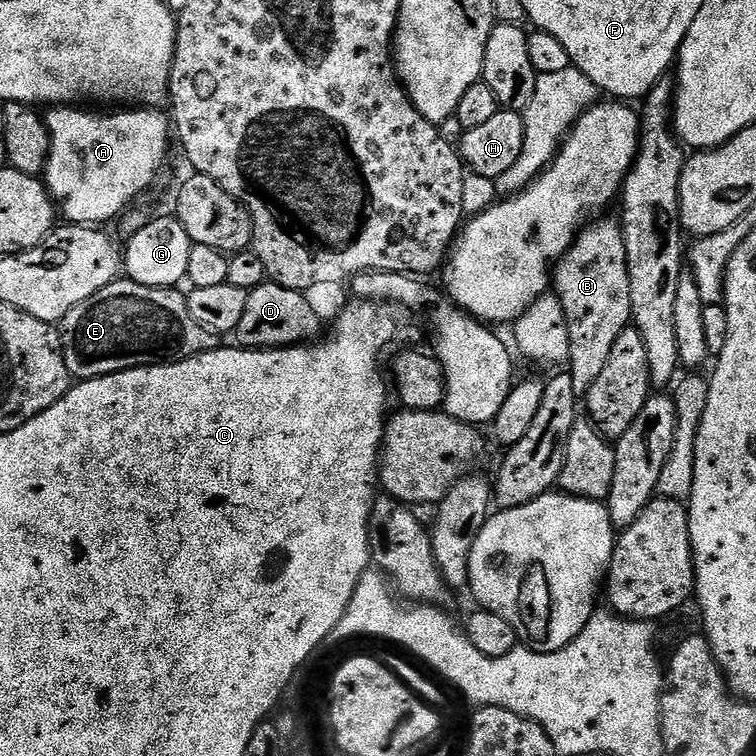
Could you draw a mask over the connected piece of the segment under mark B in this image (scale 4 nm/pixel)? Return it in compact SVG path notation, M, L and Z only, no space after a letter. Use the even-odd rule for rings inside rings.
M597 218L581 228L566 255L554 265L550 277L554 295L562 302L566 326L570 330L570 354L566 370L572 375L574 394L587 397L598 374L610 362L618 334L632 324L630 274L626 262L626 242L619 219Z

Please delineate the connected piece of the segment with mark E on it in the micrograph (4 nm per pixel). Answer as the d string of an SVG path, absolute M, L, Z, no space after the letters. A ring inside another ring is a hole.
M118 278L110 286L106 286L98 294L94 294L90 298L86 298L86 302L82 302L78 306L74 306L74 310L70 310L70 314L66 314L64 319L59 321L60 341L64 347L64 357L66 358L66 370L77 381L96 380L100 376L109 376L115 372L125 372L131 368L149 368L155 364L177 364L183 360L189 360L192 356L200 356L204 352L211 352L217 347L218 336L215 332L208 332L202 326L198 326L198 322L194 322L194 318L190 315L190 306L188 305L187 295L179 287L175 288L151 288L150 286L142 286L135 284L133 280L127 278Z

